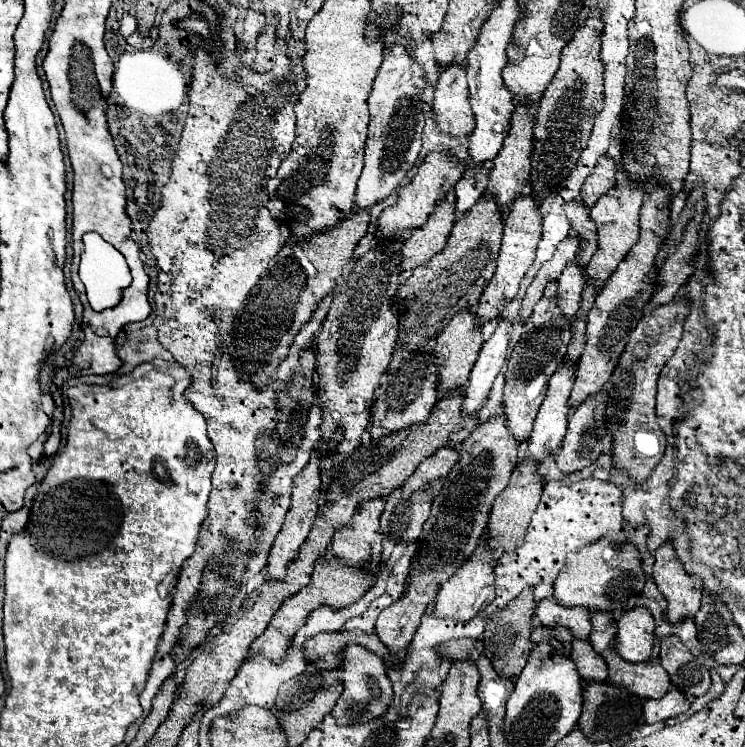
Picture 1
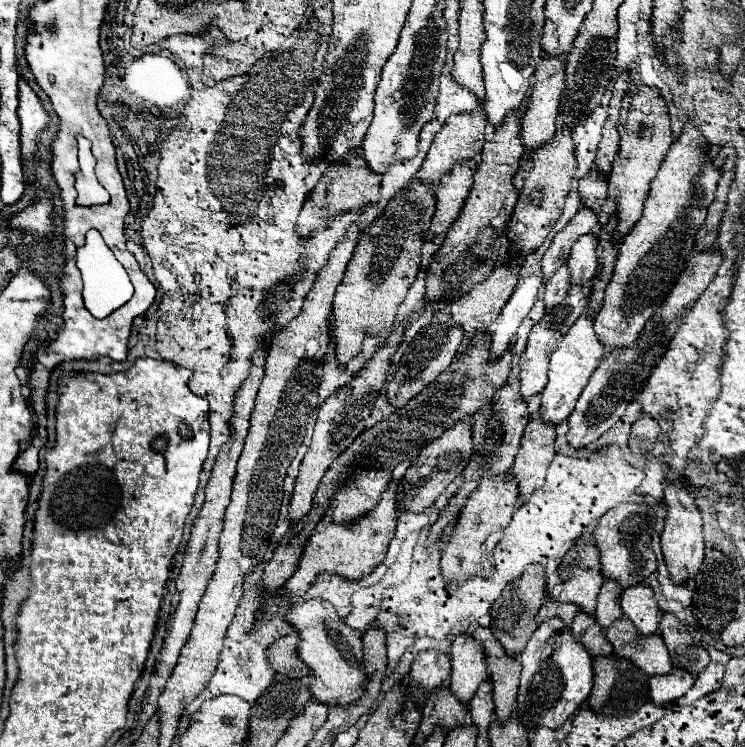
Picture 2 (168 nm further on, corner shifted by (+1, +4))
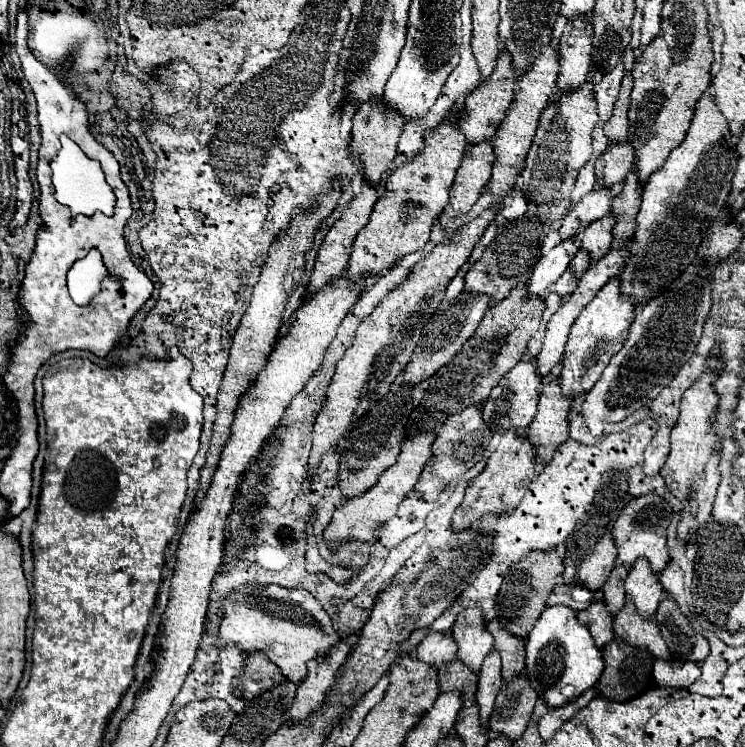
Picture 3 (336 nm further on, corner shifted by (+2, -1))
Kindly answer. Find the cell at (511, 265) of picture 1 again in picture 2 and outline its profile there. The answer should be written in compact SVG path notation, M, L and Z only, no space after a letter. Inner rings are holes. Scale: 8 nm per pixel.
M561 128L547 144L527 152L523 156L523 164L515 176L515 186L519 190L519 202L515 206L515 214L509 220L509 240L513 248L523 252L525 256L539 248L545 236L551 232L553 224L563 212L565 196L571 190L571 178L575 176L577 160L575 160L575 146L573 146L573 128Z

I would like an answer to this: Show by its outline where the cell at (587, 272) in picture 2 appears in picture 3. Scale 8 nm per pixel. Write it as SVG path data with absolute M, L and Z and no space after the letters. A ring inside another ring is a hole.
M606 215L598 221L594 221L586 231L580 235L580 249L590 255L590 263L596 263L610 251L612 243L612 225L614 225L614 215Z

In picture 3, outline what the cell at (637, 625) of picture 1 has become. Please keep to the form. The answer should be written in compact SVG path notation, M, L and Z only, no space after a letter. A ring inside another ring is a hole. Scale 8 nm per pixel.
M636 561L626 577L626 593L634 601L636 611L642 619L652 619L660 603L660 583L658 575L650 571L646 561Z

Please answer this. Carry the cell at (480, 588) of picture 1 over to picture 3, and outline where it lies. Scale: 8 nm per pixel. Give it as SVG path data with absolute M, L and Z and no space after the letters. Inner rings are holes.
M506 431L500 437L500 445L496 451L488 457L486 469L474 479L474 483L466 489L462 505L456 509L452 517L452 531L460 533L472 523L476 523L480 517L486 515L502 515L502 513L512 513L520 499L524 497L526 487L536 479L536 467L534 467L534 449L526 441L526 435L516 435L514 431Z

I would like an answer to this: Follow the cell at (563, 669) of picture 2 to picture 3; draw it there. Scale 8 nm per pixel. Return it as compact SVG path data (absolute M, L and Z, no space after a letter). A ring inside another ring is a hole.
M562 605L546 607L526 639L526 677L532 689L542 689L538 697L546 707L558 709L578 699L598 683L602 669L602 651L594 645L590 631L576 621L576 613Z

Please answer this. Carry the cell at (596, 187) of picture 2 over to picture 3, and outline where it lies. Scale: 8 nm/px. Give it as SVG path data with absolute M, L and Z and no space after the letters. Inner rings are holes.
M630 143L610 145L594 165L598 187L604 189L616 189L620 183L624 183L626 175L630 173L634 163L634 149L630 149Z

